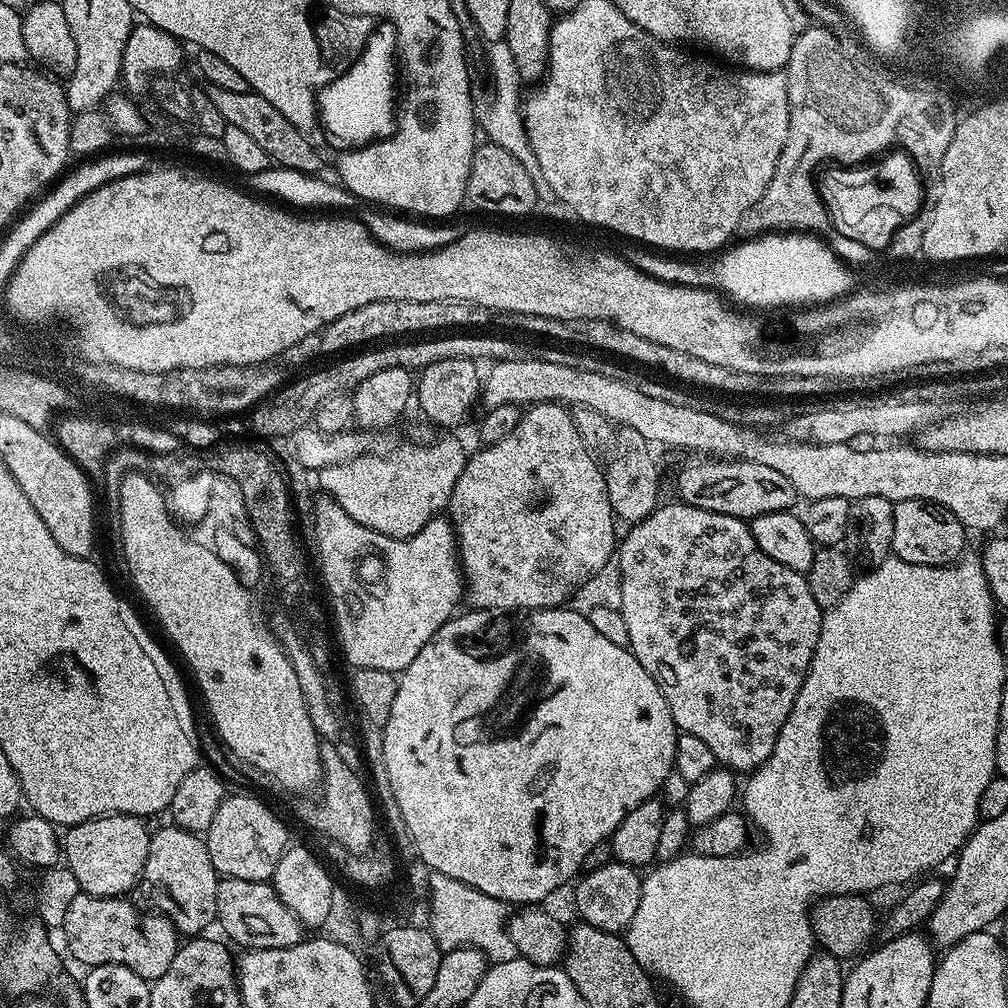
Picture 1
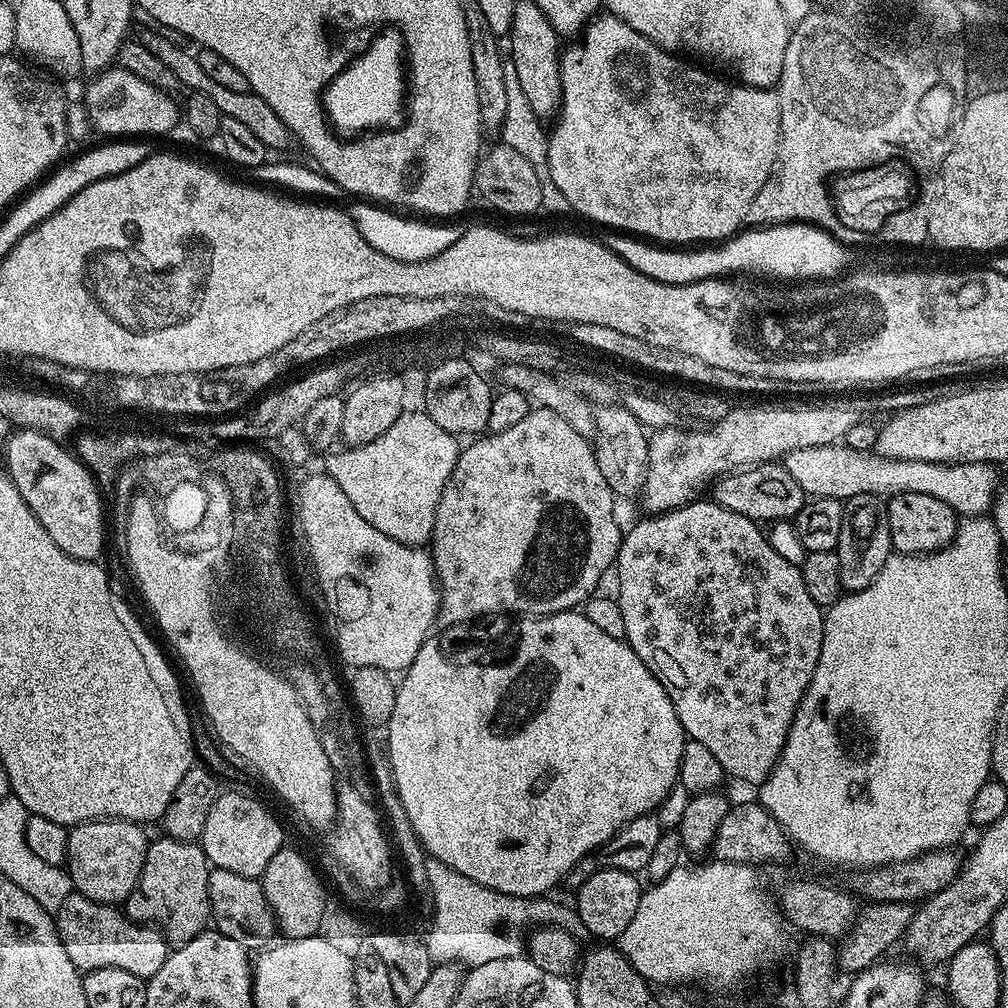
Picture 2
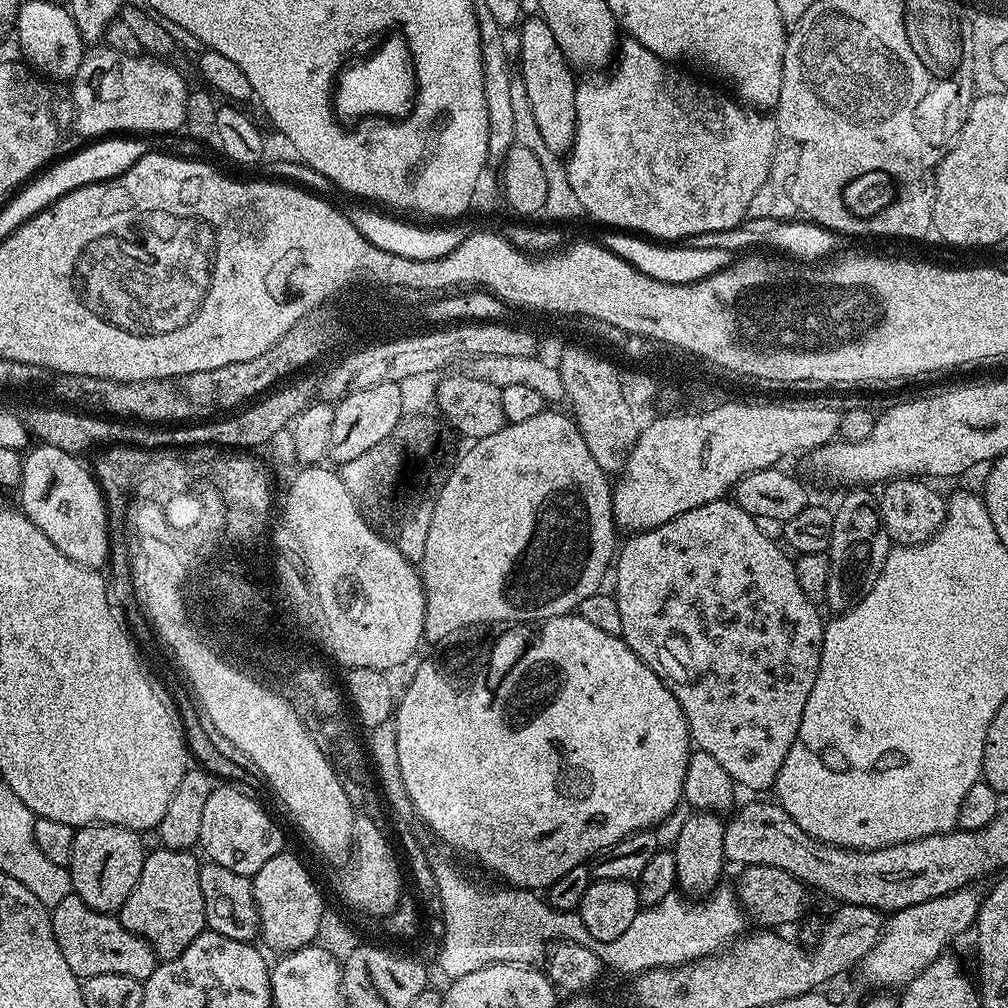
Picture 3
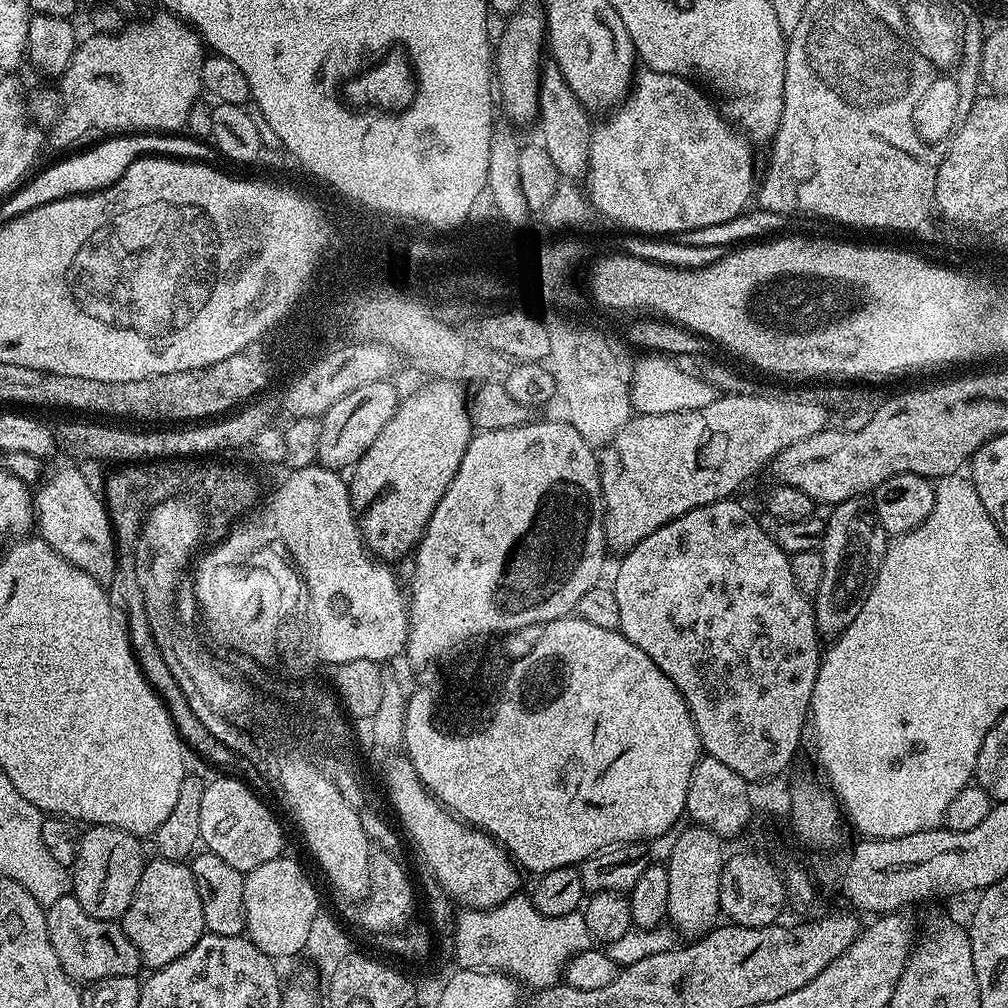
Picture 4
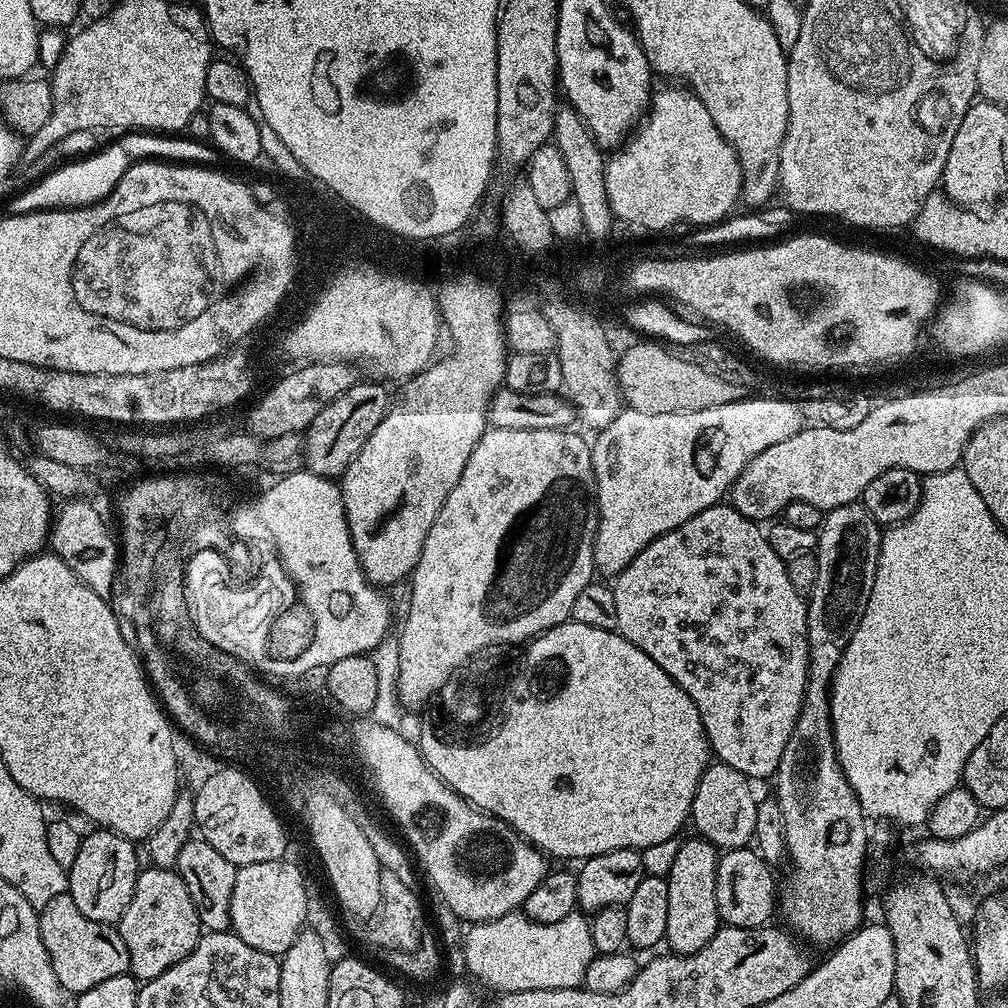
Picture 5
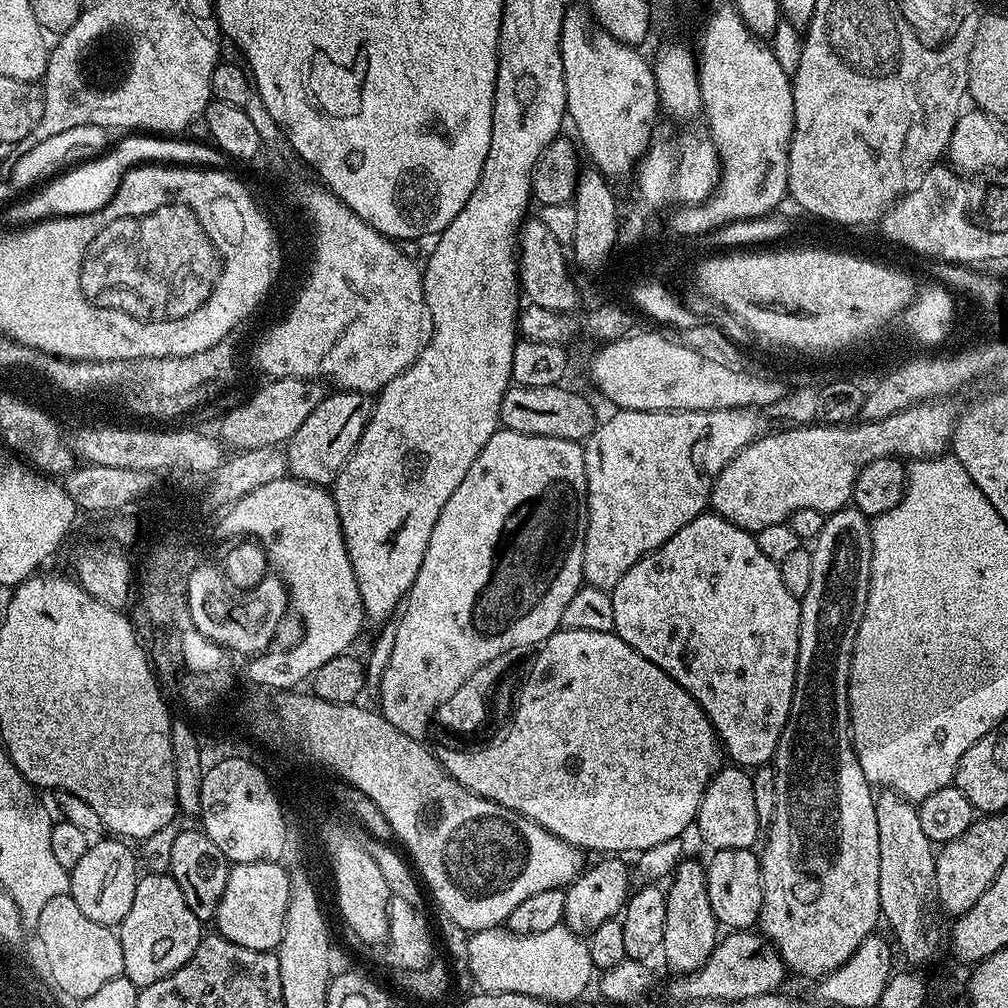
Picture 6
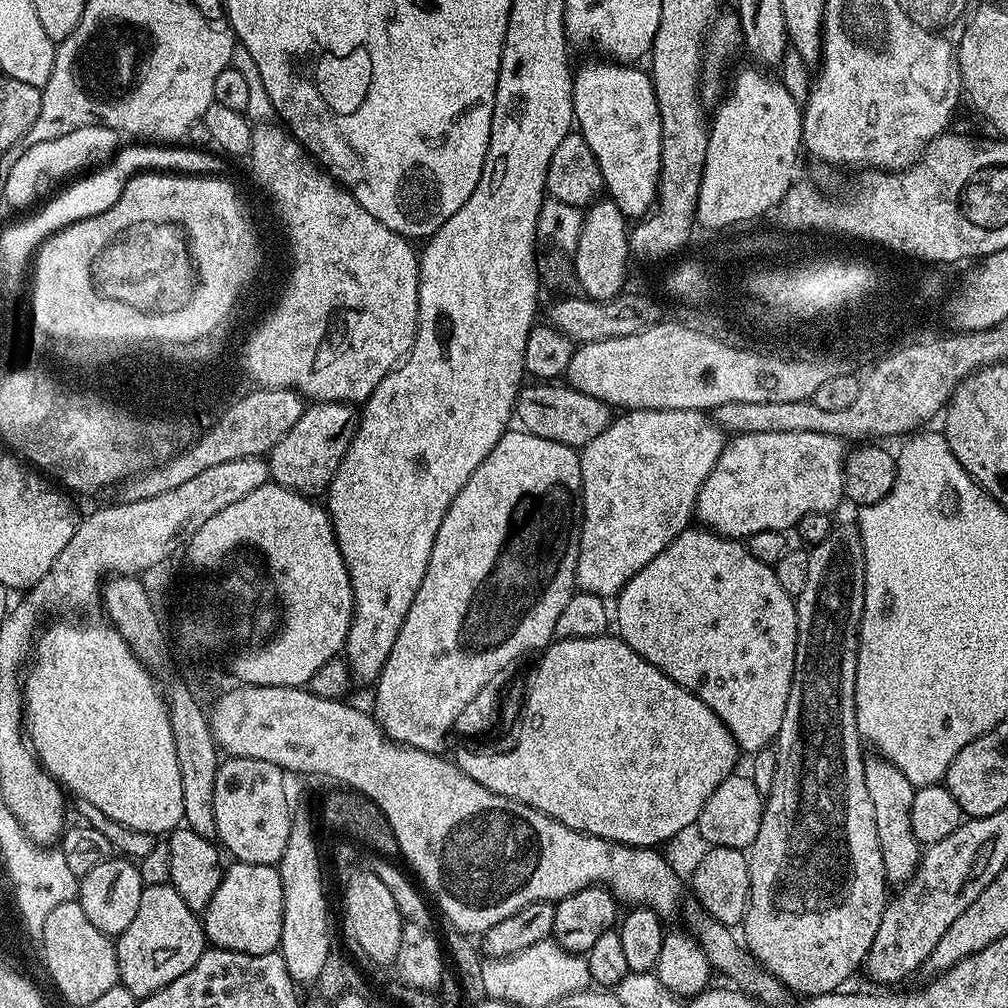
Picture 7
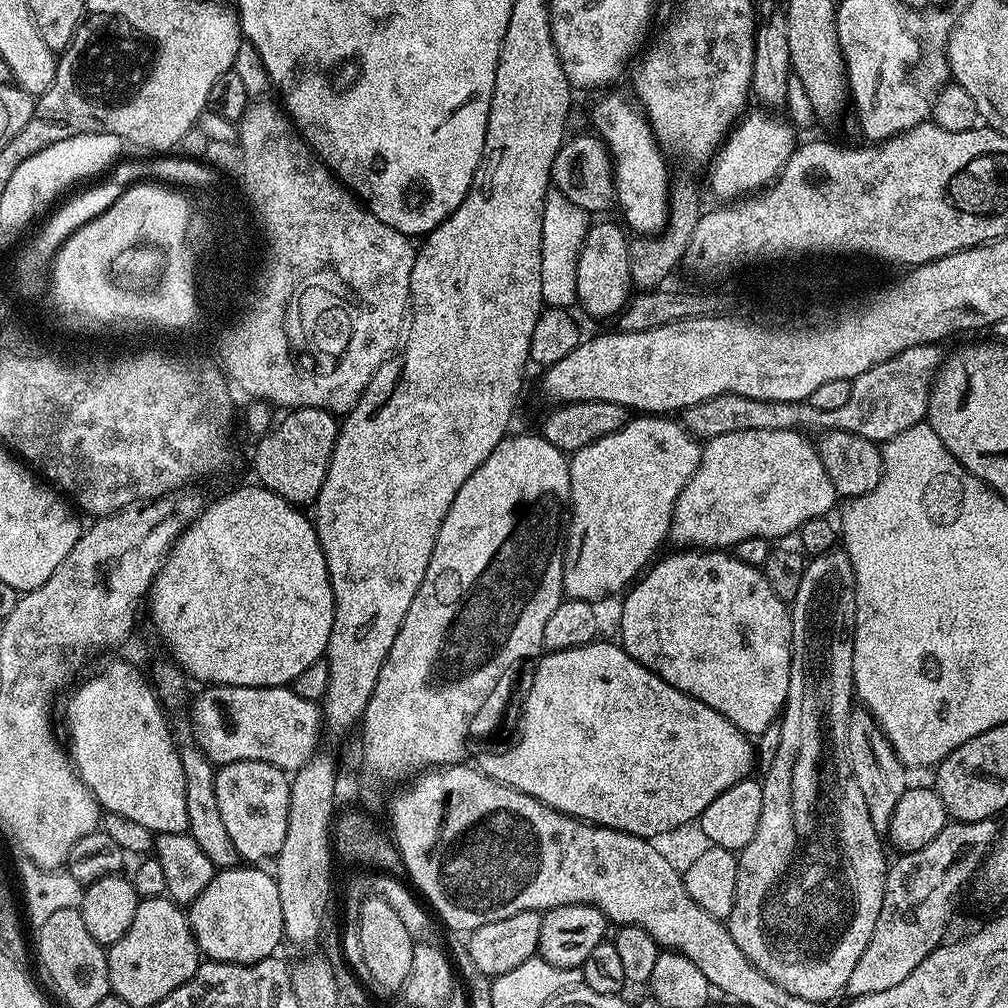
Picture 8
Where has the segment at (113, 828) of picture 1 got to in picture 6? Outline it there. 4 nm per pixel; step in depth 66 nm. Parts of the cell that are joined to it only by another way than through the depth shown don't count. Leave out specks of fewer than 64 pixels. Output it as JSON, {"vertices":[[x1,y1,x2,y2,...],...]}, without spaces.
{"vertices":[[107,838,89,843,88,849,78,858,70,870,68,892,78,902,78,910,90,918,90,922,104,924,115,929,130,914,130,902,134,902,134,890,138,879,138,856,127,843,120,838]]}

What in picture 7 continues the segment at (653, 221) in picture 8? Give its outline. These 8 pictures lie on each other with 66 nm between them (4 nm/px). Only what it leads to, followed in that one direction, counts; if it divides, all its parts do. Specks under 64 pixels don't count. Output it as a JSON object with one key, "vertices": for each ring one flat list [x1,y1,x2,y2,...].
{"vertices":[[628,62,600,63,604,64,584,64,575,69,572,82,574,124,602,170,607,199,613,200,626,218,643,218,656,202,662,158,662,126,652,77,645,69,643,72,640,66]]}

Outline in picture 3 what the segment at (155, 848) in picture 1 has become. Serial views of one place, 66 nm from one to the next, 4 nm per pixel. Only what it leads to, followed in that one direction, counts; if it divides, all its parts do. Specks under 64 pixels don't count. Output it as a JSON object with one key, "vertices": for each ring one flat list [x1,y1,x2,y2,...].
{"vertices":[[156,846,153,852,151,849,145,855,142,874,138,874,138,882,134,890,130,890,130,898,126,898,118,913,122,926,126,926,126,930,130,930,134,935,142,937,161,961,178,958,200,934,206,931,206,906,202,902,200,881,201,861,196,860,196,854,192,850,183,852,163,846]]}

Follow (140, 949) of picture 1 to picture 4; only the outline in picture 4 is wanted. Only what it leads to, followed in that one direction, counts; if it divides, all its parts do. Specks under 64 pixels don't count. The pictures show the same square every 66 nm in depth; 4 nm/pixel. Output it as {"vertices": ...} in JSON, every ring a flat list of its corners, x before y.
{"vertices":[[71,894,47,905,46,930,50,934,50,946,54,946,54,954,58,954,62,970,66,970,68,977,81,985,87,986,102,978,136,976,141,971,138,950,134,950,134,942,126,938,123,927,117,921,86,914,86,910,82,910,76,897]]}

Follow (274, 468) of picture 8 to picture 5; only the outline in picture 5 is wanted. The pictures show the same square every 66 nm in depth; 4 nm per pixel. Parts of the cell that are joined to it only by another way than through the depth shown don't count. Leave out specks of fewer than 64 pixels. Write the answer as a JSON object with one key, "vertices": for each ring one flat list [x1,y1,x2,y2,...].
{"vertices":[[358,382,342,398,334,398,330,406,326,406,310,422,310,426,303,433,304,437,304,463,303,467,309,472,329,478,339,478,344,471,354,462,358,450,366,446,366,438,374,434,378,422,388,413,390,399,388,392,383,388,383,383,364,384]]}

